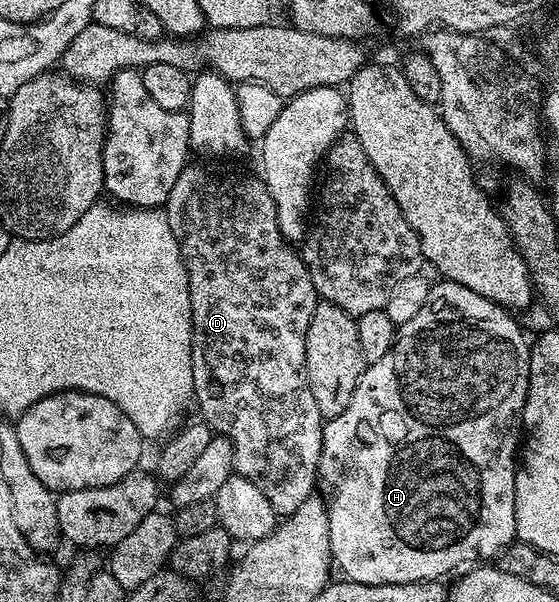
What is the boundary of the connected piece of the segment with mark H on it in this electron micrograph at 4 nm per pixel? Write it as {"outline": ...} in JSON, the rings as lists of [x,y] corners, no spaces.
{"outline":[[[446,279],[438,283],[432,284],[429,299],[425,307],[417,311],[417,316],[409,319],[409,323],[398,326],[395,342],[393,347],[389,347],[389,352],[382,359],[377,359],[377,363],[364,368],[353,391],[353,399],[349,399],[349,407],[345,407],[341,415],[330,418],[323,427],[318,480],[322,488],[324,485],[331,489],[327,506],[331,559],[338,572],[340,569],[343,572],[340,574],[349,581],[366,585],[438,581],[446,578],[446,573],[451,573],[454,569],[462,570],[472,563],[487,563],[498,558],[516,540],[515,471],[517,454],[521,449],[523,408],[529,387],[529,337],[521,325],[519,330],[518,323],[511,318],[514,316],[502,305],[485,299],[485,295],[477,295],[477,291],[469,291],[469,287],[461,287],[461,283]]]}

